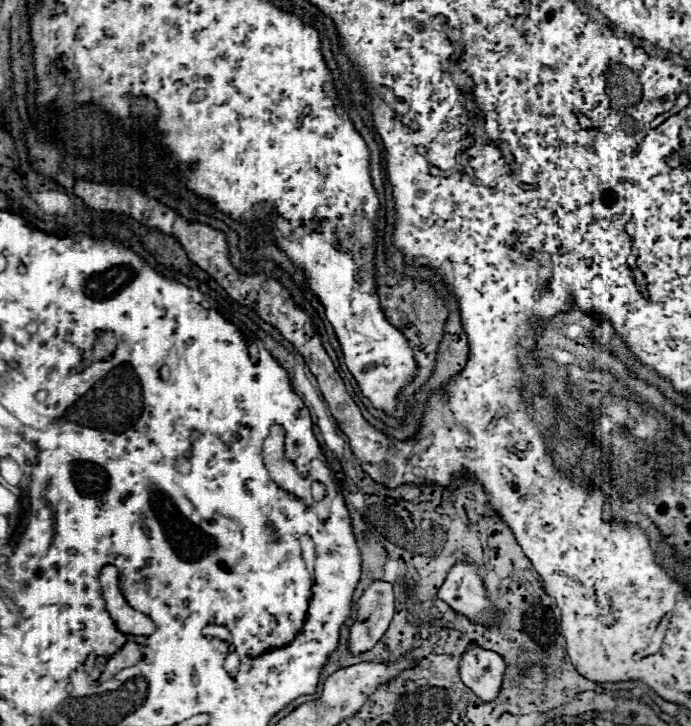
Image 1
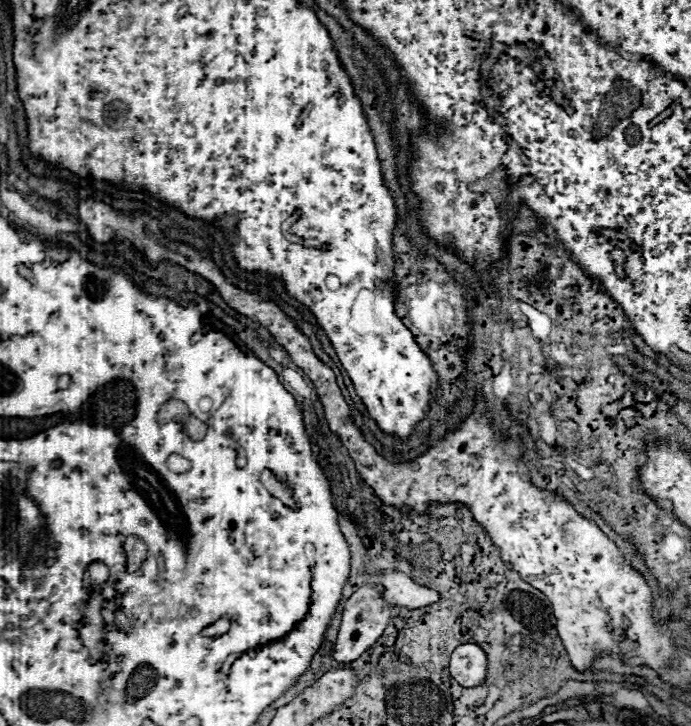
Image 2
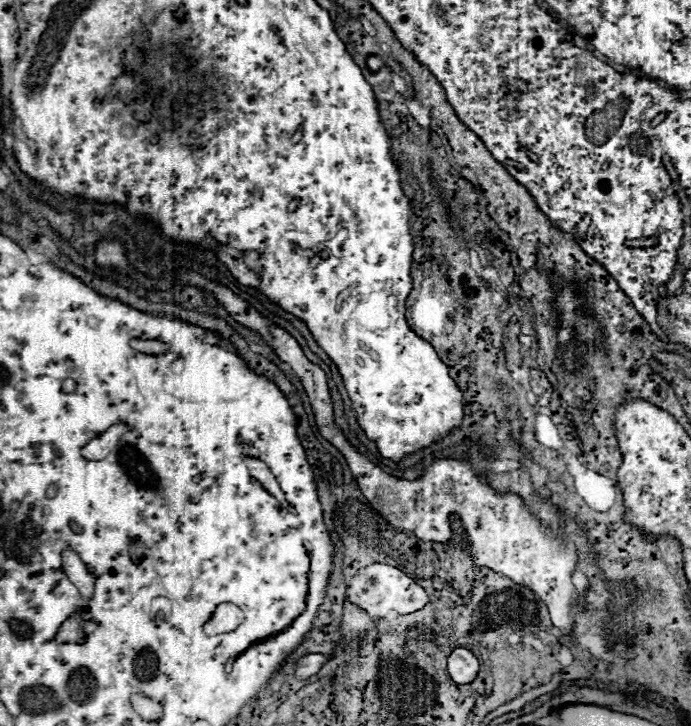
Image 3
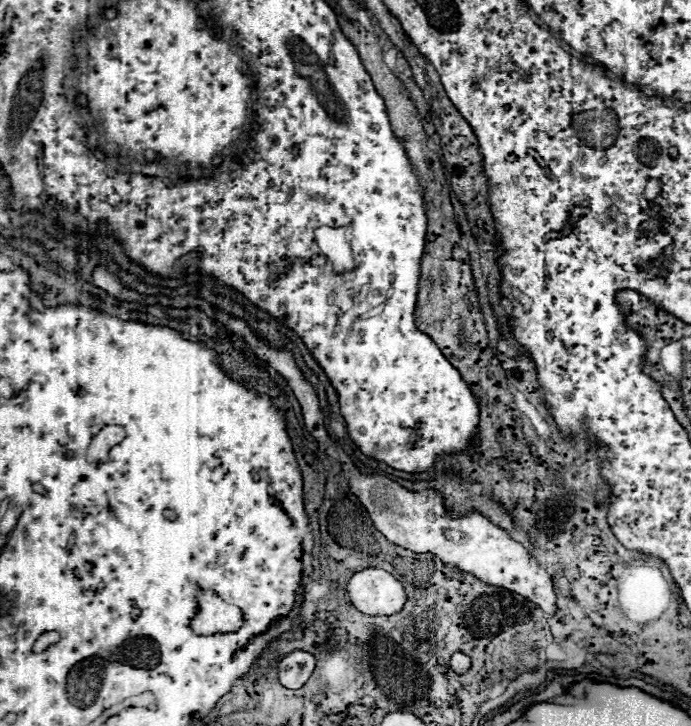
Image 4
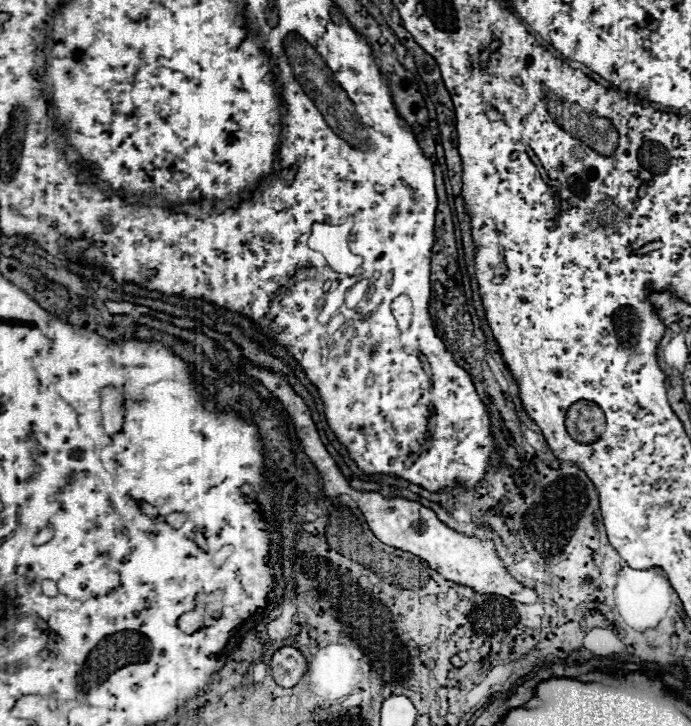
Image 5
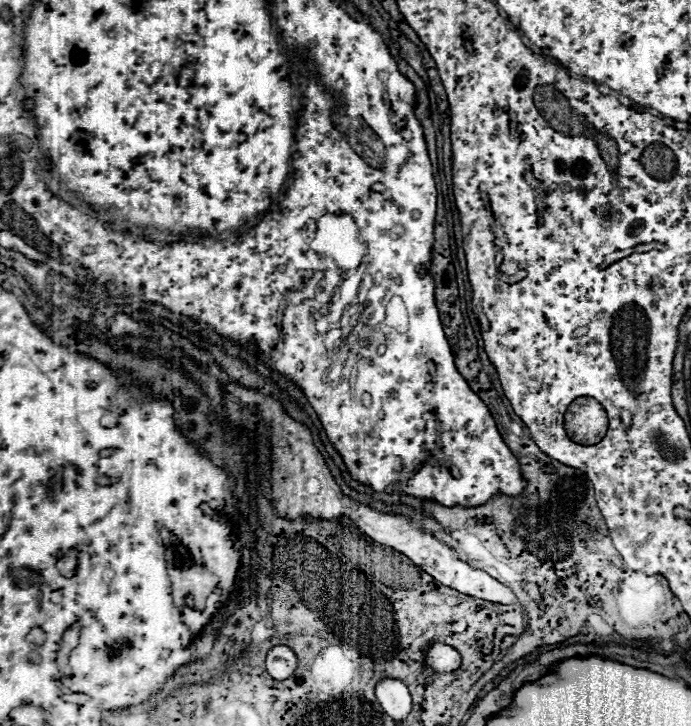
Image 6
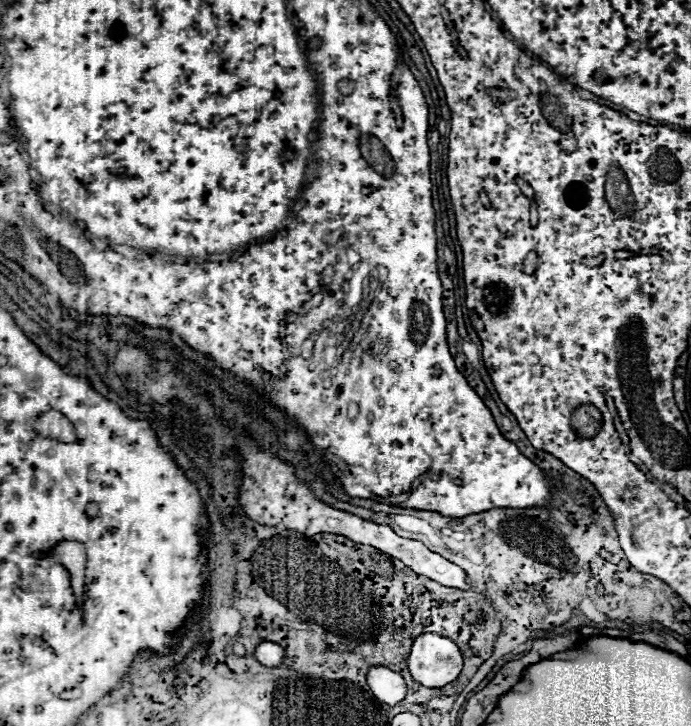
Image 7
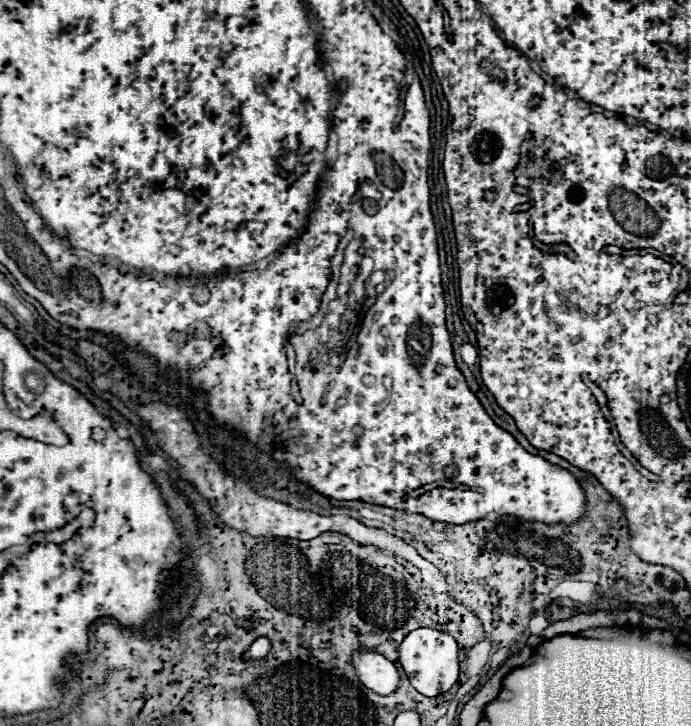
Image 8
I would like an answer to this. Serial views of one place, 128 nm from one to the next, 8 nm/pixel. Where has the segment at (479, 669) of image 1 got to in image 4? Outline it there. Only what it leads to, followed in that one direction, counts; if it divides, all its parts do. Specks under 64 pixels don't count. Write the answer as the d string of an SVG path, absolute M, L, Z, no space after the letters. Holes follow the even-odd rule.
M456 652L452 656L452 660L450 660L450 668L454 672L458 672L458 674L464 674L470 668L470 658L466 654L462 654L462 652Z

